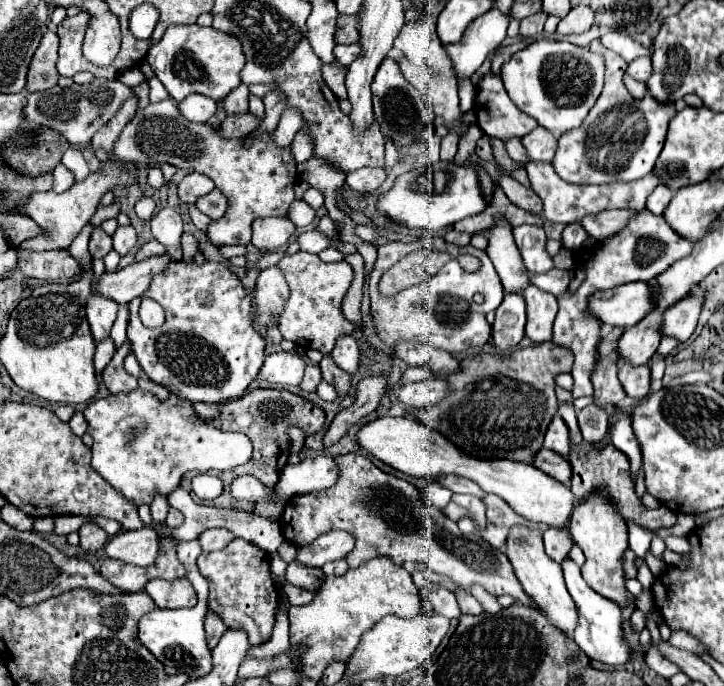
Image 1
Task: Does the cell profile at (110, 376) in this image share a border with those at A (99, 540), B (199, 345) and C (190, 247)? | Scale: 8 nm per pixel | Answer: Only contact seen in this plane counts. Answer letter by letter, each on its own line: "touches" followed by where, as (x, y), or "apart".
A: apart
B: touches (129, 346)
C: apart

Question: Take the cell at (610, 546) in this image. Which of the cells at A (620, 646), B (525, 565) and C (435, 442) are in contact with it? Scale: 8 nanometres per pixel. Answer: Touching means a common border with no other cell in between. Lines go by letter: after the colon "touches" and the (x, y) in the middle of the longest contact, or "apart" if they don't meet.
A: touches (597, 591)
B: apart
C: touches (571, 512)

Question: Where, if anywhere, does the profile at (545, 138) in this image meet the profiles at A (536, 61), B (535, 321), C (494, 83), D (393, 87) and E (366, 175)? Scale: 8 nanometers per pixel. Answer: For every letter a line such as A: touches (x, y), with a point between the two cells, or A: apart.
A: touches (548, 130)
B: apart
C: touches (529, 131)
D: apart
E: apart

